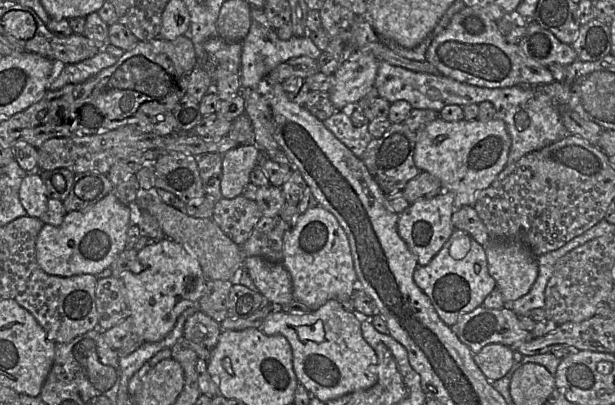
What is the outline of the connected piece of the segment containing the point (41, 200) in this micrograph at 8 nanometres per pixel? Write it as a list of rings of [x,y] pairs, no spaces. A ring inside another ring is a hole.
[[[39,172],[28,173],[21,182],[19,199],[28,216],[40,218],[48,211],[46,186]]]

